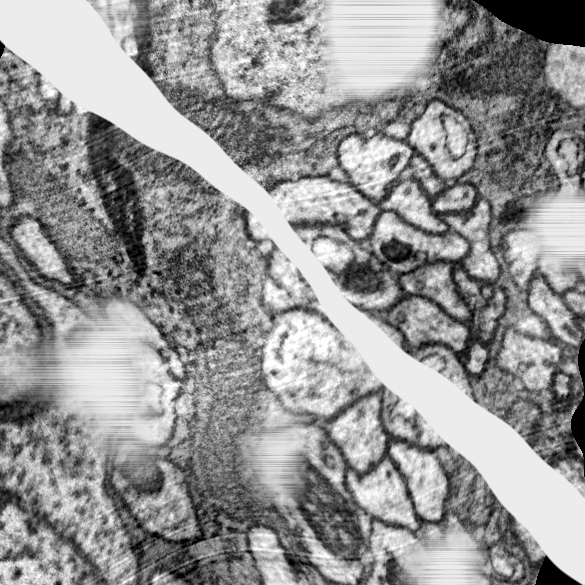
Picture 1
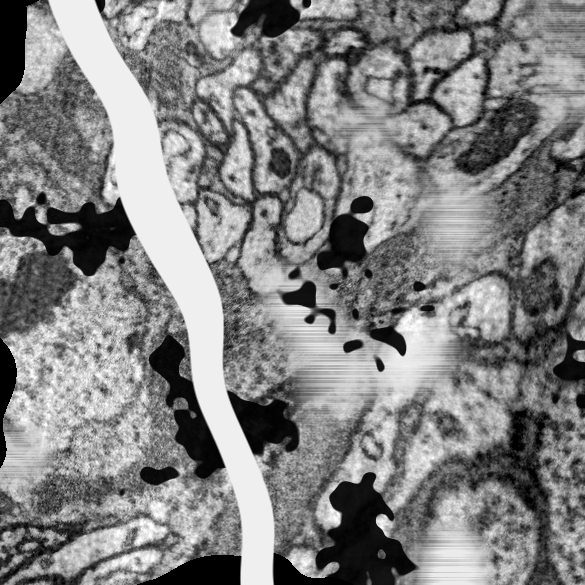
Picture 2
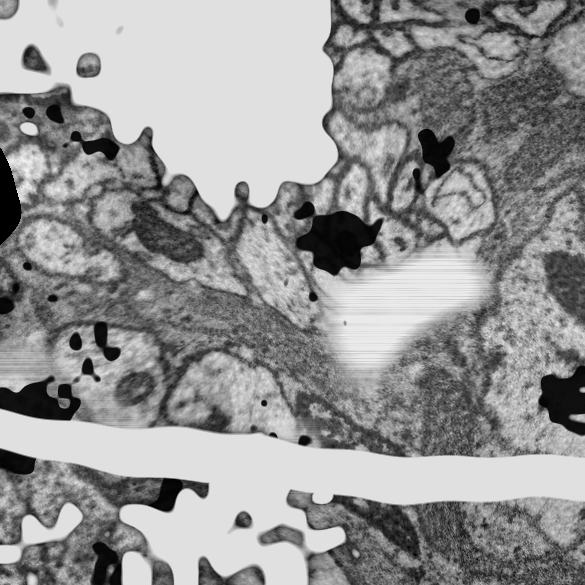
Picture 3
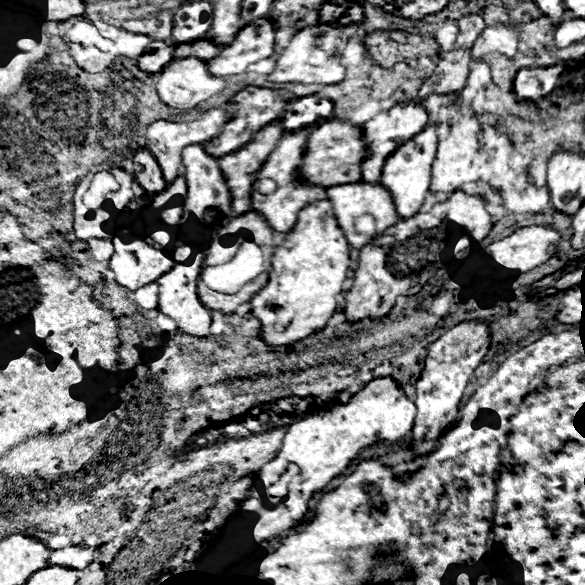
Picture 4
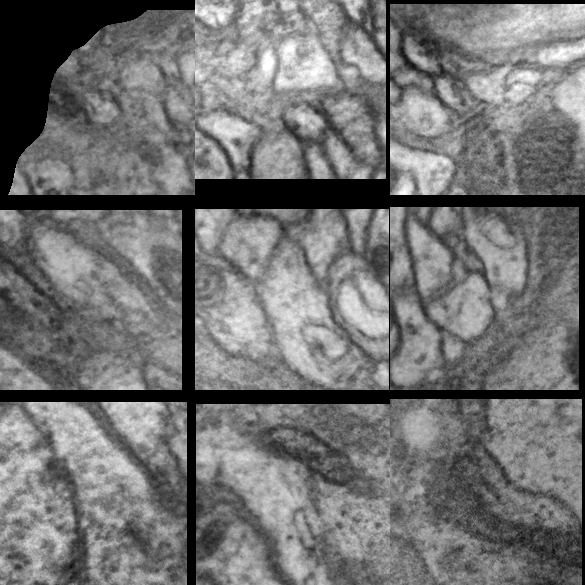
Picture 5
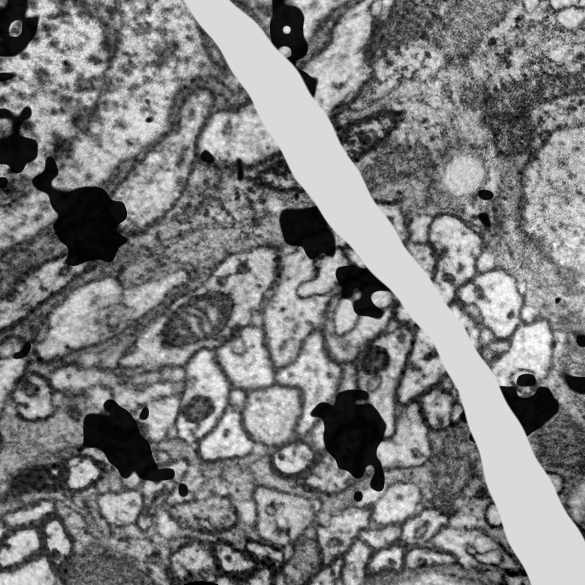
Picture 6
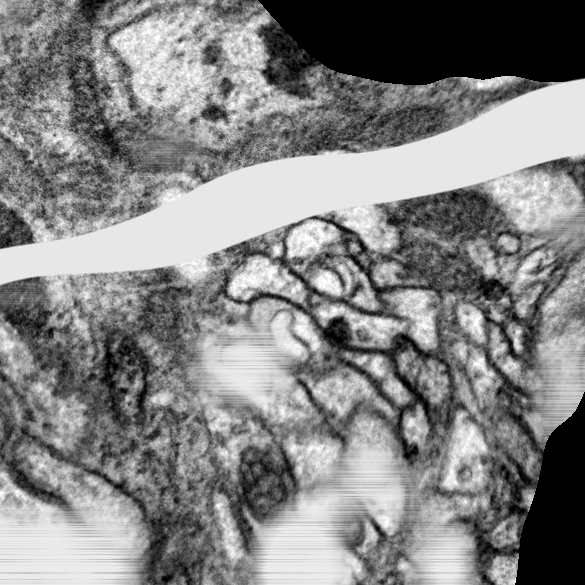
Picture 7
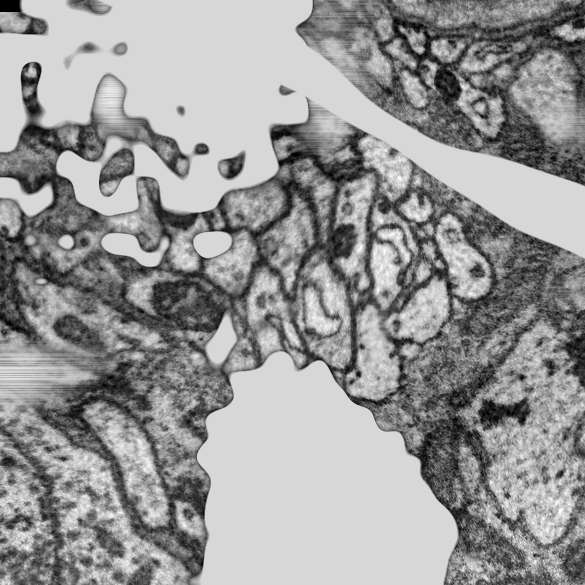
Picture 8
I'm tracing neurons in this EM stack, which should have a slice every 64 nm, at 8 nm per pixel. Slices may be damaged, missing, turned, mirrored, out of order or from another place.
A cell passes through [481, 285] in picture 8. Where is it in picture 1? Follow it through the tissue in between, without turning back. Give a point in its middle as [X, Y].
[426, 131]

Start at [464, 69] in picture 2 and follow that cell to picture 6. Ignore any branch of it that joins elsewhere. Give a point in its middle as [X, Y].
[206, 392]

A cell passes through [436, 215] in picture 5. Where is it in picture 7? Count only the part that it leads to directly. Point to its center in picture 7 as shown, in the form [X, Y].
[389, 273]

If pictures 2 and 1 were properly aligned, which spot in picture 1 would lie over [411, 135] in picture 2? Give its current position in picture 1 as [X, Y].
[354, 416]

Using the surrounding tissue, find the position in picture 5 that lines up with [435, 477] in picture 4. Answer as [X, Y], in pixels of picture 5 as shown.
[141, 496]

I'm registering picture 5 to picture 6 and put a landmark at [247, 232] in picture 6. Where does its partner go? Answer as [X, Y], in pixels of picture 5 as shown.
[246, 380]

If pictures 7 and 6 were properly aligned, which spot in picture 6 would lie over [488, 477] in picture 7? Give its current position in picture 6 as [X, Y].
[274, 531]

